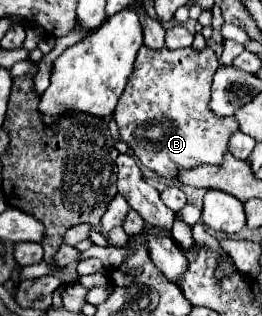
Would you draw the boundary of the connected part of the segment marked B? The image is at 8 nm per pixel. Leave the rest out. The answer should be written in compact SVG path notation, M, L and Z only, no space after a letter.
M141 47L133 65L133 73L127 79L125 91L119 97L117 109L113 113L117 127L119 127L119 135L121 139L131 147L131 151L135 153L135 157L149 169L153 169L155 173L175 179L179 171L189 169L189 167L197 167L203 163L211 163L217 165L223 155L227 153L227 141L229 135L233 131L237 131L235 125L235 117L215 117L209 109L207 109L207 101L211 99L211 79L217 71L217 57L215 53L205 47L205 51L195 53L191 47L185 49L149 49L149 47Z

